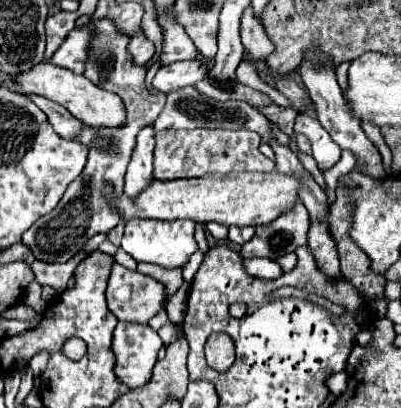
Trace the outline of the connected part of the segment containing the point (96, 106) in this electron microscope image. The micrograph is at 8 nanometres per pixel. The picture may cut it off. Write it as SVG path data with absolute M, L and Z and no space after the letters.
M40 62L32 70L16 74L16 86L24 94L36 94L36 96L44 96L44 98L48 98L52 102L58 102L60 106L70 110L76 118L80 118L90 128L122 126L124 124L124 104L122 104L122 100L116 94L92 84L82 74L78 76L72 70L64 70L60 66L52 66L50 62Z

